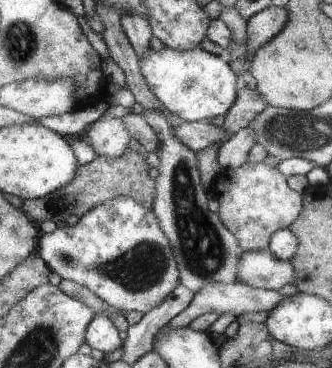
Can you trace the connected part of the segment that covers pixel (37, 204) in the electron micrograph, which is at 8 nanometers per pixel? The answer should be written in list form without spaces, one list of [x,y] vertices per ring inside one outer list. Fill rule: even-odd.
[[[131,148],[117,159],[98,155],[91,163],[79,166],[75,179],[69,185],[42,198],[24,200],[21,209],[27,217],[36,221],[37,225],[47,219],[57,223],[67,223],[69,217],[73,215],[82,218],[97,205],[117,197],[135,197],[141,205],[145,205],[151,211],[154,209],[157,196],[157,180],[151,175],[152,167],[147,163],[147,157],[148,153],[139,153]]]

